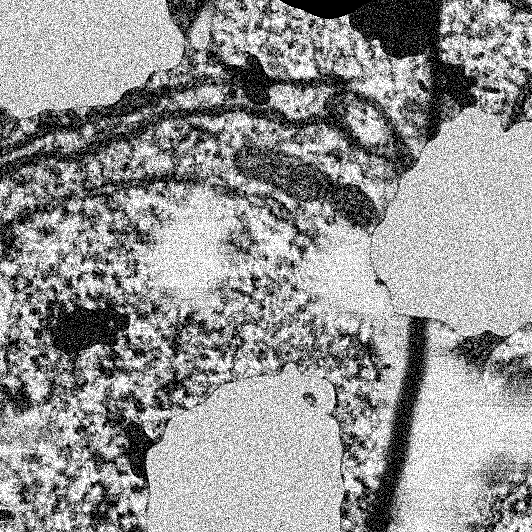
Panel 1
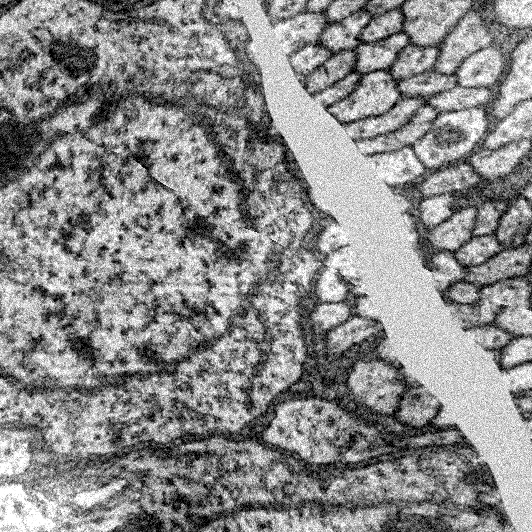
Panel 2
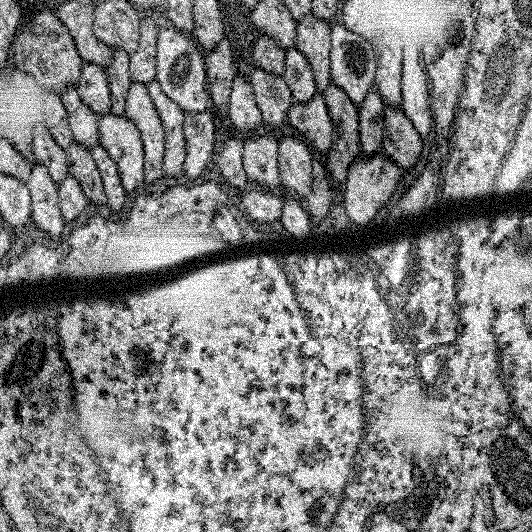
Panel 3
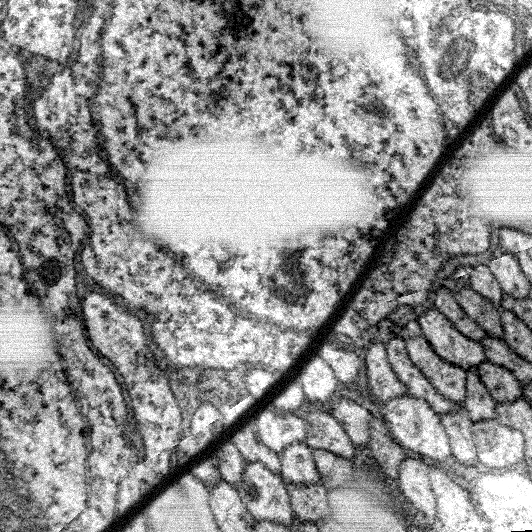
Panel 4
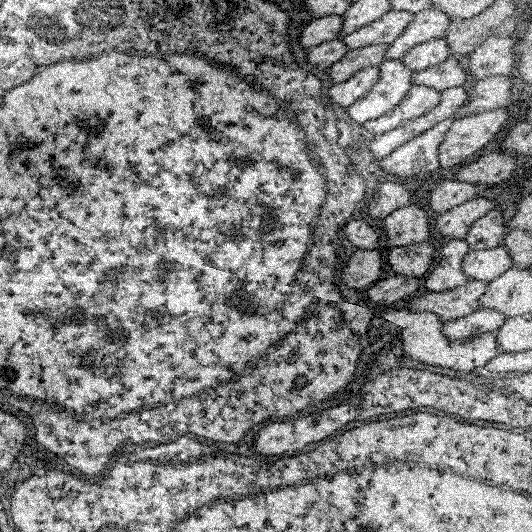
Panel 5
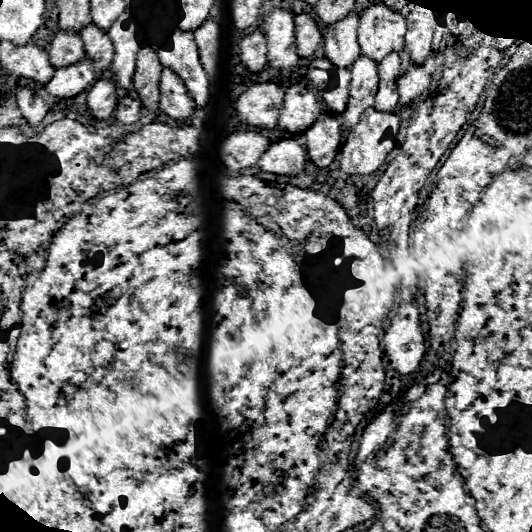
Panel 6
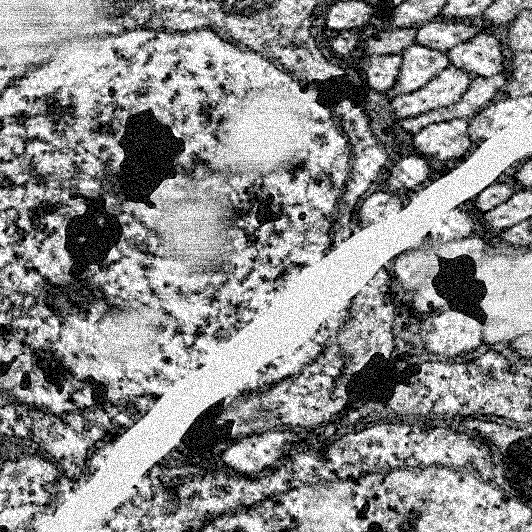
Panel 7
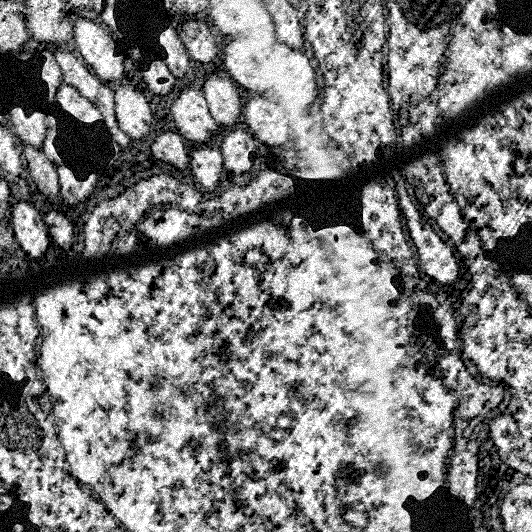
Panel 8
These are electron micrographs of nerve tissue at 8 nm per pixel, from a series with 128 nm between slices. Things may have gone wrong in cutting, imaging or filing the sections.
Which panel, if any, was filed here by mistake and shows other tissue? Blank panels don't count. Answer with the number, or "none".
1

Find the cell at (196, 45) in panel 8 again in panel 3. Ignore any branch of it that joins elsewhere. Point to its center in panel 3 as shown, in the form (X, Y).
(267, 53)

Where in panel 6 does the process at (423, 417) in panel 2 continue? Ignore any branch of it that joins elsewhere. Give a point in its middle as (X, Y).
(413, 80)

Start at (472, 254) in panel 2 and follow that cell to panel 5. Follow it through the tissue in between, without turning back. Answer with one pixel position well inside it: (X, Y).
(483, 266)

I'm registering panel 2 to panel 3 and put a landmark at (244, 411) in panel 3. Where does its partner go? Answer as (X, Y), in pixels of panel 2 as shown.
(97, 281)

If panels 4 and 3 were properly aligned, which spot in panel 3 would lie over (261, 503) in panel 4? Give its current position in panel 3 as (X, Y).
(352, 42)

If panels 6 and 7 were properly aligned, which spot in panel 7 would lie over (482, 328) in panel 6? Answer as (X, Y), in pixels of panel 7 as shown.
(310, 513)

